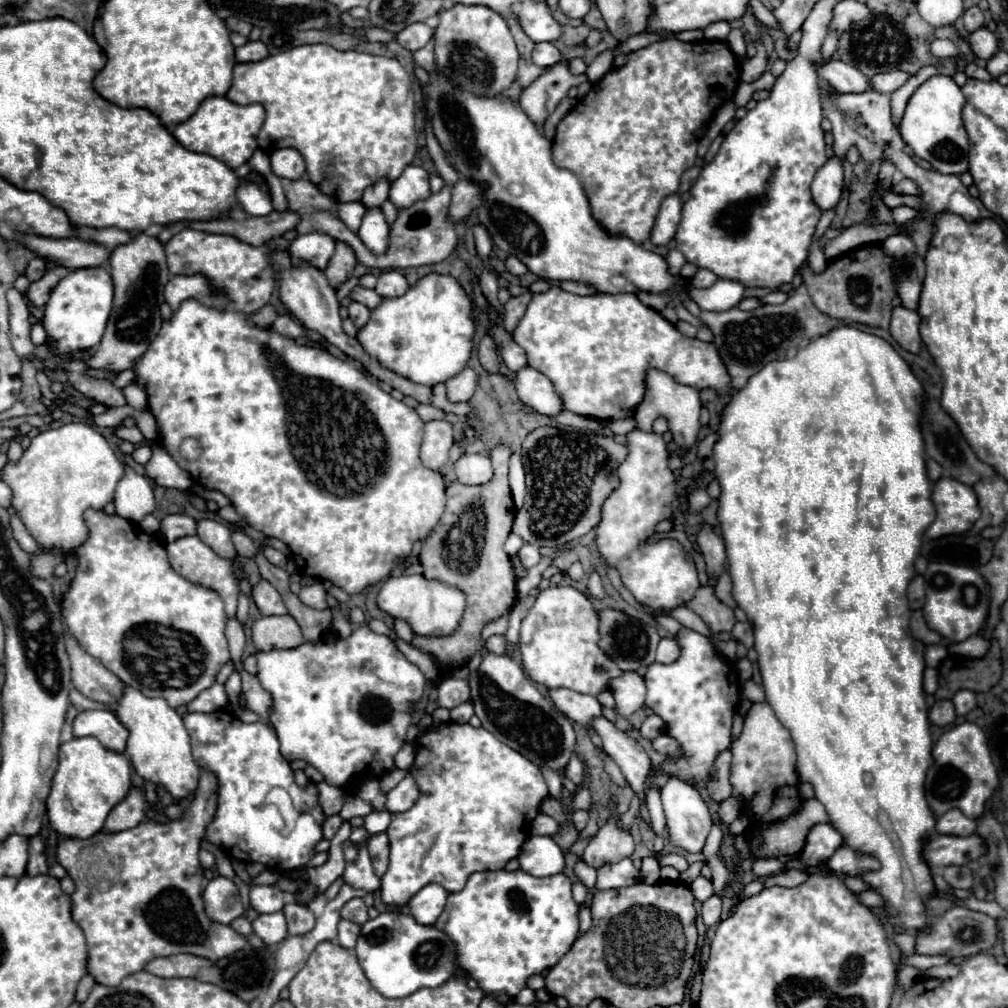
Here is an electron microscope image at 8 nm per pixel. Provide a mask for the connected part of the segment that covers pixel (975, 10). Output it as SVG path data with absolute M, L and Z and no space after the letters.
M972 6L972 8L968 8L964 12L962 20L964 20L966 32L974 32L974 30L978 30L978 28L984 26L984 12L978 6Z

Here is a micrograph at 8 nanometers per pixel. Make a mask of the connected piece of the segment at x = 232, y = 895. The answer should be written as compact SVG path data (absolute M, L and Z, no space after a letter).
M218 876L210 880L210 884L204 890L204 908L208 918L220 922L220 924L230 924L238 916L244 914L244 906L240 902L240 894L236 884L230 878Z

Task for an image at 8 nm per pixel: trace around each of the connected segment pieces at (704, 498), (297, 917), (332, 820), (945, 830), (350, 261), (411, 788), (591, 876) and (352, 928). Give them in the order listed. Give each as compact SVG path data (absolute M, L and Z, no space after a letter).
M702 486L694 488L690 492L690 496L688 496L688 508L690 508L690 512L700 512L702 508L708 506L708 502L710 502L710 496L708 496L708 492Z
M288 902L284 906L284 916L286 916L286 924L288 924L288 934L290 936L298 936L298 934L306 934L308 930L312 930L316 918L310 912L308 906L296 906L296 902Z
M334 814L334 816L328 816L326 820L324 820L324 824L322 824L322 832L324 832L324 838L326 840L330 840L336 832L338 832L338 828L342 826L342 818L338 816L338 814Z
M950 810L936 820L936 832L950 836L972 836L976 832L976 820L964 816L960 810Z
M336 242L336 252L326 268L326 278L332 288L338 288L342 282L346 282L352 276L352 270L356 266L356 258L352 258L352 250L348 246L340 246Z
M408 772L408 774L402 778L402 782L388 792L386 810L392 812L392 814L394 814L394 812L406 812L406 810L410 810L410 808L414 806L414 802L418 800L418 796L420 796L418 784L416 784L414 776Z
M578 860L578 864L574 866L574 872L576 872L576 876L582 880L582 884L586 888L594 886L594 882L596 882L596 870L592 870L590 866L586 866L582 860Z
M340 920L338 922L338 940L340 940L340 946L354 948L358 936L360 936L360 926L358 924L354 924L350 920Z

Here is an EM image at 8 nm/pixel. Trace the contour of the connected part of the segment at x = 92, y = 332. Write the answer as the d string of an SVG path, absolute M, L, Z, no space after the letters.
M102 266L72 270L66 278L58 282L44 308L44 328L46 334L56 340L56 352L64 362L70 362L66 360L68 352L92 348L100 342L112 310L112 298L114 298L112 276Z

